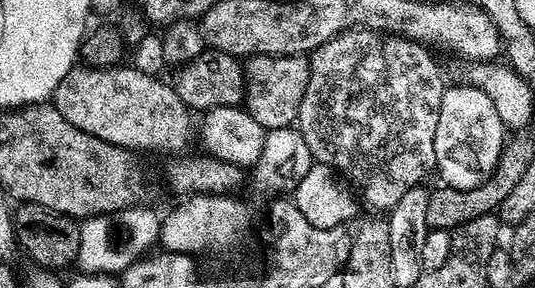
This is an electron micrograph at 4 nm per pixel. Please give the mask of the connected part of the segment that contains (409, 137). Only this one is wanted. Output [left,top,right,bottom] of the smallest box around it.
[297,29,445,209]

